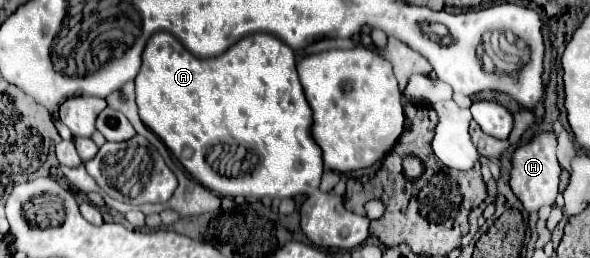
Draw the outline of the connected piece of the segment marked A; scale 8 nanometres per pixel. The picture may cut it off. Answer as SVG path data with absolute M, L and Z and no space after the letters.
M156 33L148 39L144 55L142 55L142 69L136 77L136 103L140 109L140 119L144 121L144 125L148 129L152 129L162 141L164 145L174 153L174 157L184 165L184 169L196 179L200 181L204 187L212 189L214 193L218 193L220 197L254 197L254 199L262 199L262 197L296 197L296 195L308 195L312 191L318 189L320 179L322 179L322 149L318 147L316 141L312 141L312 109L304 97L302 85L298 81L298 73L296 73L296 63L294 63L294 51L280 43L274 35L264 35L264 33L256 33L256 35L248 35L244 39L240 39L236 45L232 45L226 53L212 57L212 59L200 59L194 57L180 41L176 41L176 37L172 33Z

